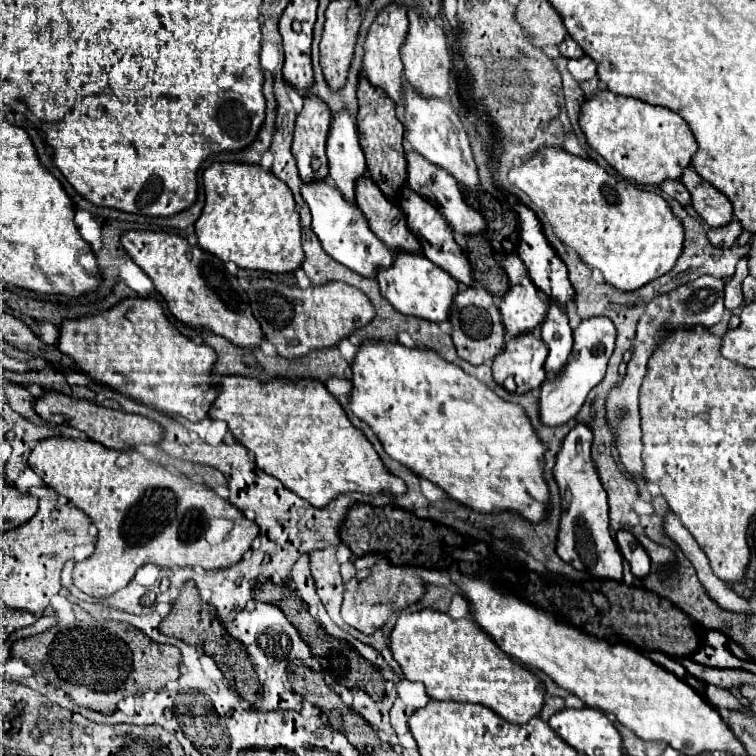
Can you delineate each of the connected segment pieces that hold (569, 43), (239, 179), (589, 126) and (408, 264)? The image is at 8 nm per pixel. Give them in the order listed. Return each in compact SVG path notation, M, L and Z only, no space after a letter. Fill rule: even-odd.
M567 37L561 45L559 45L559 51L563 53L563 57L567 57L567 59L579 59L579 57L583 57L585 53L583 53L583 49L571 39L571 37Z
M211 163L205 173L203 173L203 187L205 187L205 209L203 215L199 217L199 221L195 223L195 233L199 239L199 247L205 249L207 253L215 255L217 259L221 259L223 263L235 263L241 269L251 269L251 271L267 271L267 273L293 273L295 269L299 269L303 265L305 253L301 249L301 225L299 225L299 213L295 211L295 201L293 201L293 193L291 189L279 181L277 177L273 177L271 171L263 171L259 165L245 165L245 163Z
M609 89L599 91L581 105L579 127L591 149L623 177L641 185L659 185L665 179L679 179L697 151L697 141L683 117L665 107L655 107L635 97L623 97Z
M397 249L393 263L395 265L387 269L379 267L379 271L375 273L375 279L381 287L381 295L403 315L415 315L435 323L447 321L447 313L455 293L459 291L459 283L445 269L441 269L439 265L431 263L427 257L417 253Z

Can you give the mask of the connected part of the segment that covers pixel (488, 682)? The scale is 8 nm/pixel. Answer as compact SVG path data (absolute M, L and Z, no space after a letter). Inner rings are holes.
M435 609L401 613L389 635L389 649L405 679L423 683L431 699L479 703L511 723L527 723L543 707L543 681L503 653L473 619L451 619Z

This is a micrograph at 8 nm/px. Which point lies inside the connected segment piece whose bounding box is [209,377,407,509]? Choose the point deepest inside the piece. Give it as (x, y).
(298, 433)

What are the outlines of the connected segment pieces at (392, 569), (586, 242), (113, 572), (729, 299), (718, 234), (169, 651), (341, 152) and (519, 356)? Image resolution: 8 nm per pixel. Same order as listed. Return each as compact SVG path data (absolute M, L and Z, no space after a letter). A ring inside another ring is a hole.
M383 557L383 559L379 559L379 563L371 571L371 575L367 575L363 581L359 581L359 587L355 591L345 591L345 599L341 605L341 617L347 625L355 627L357 631L361 631L365 635L371 635L381 625L385 625L385 621L393 613L399 613L401 609L409 607L423 593L425 593L425 587L423 587L421 577L417 575L415 567L403 567L403 565L397 567L397 565L391 565Z
M539 149L533 159L511 169L509 181L545 213L557 239L563 245L575 249L581 261L591 269L599 269L605 281L619 291L637 291L657 277L669 273L683 251L683 223L673 215L667 201L661 195L645 191L631 181L615 179L591 159L575 157L563 149Z
M49 437L37 443L37 447L29 455L29 467L43 479L43 483L55 489L59 495L67 497L77 509L81 509L99 529L95 553L75 563L73 569L73 585L95 599L107 599L119 589L123 589L135 575L139 567L145 563L153 563L159 567L185 567L199 565L203 569L225 569L241 561L245 551L249 551L253 539L259 535L257 523L243 517L243 513L233 507L229 501L217 497L207 485L195 483L185 475L173 475L159 463L145 459L139 453L129 453L129 465L117 467L119 451L107 449L95 441L83 439L65 439L65 437ZM209 517L225 517L235 523L233 531L219 545L209 545L203 535L205 521Z
M743 257L743 261L737 265L737 271L735 271L733 278L725 284L724 305L729 310L736 309L743 302L741 283L749 273L747 263L749 263L749 257Z
M731 221L723 227L717 227L717 229L709 229L707 231L707 237L709 241L715 245L715 247L731 247L735 243L735 239L741 235L743 227L739 221Z
M105 621L93 629L51 627L41 635L15 641L11 655L15 659L23 659L33 671L37 669L37 673L47 677L57 689L63 689L75 705L111 715L119 699L145 691L161 691L169 681L179 677L181 651L173 645L151 643L151 639L135 627Z
M347 109L333 115L329 135L327 135L327 159L329 177L341 189L347 201L353 203L355 181L365 173L365 157L359 149L359 139L355 133L355 119Z
M525 331L509 339L503 351L493 361L493 379L503 385L503 381L513 375L517 381L517 393L527 393L547 379L543 361L547 357L547 345L535 337L535 333Z

